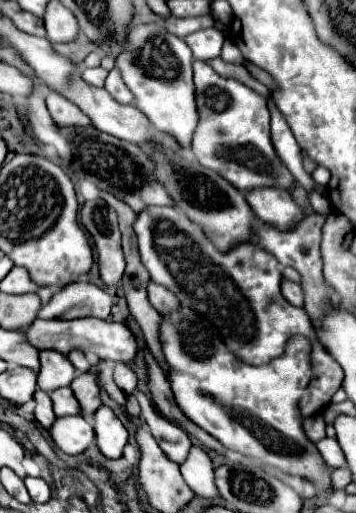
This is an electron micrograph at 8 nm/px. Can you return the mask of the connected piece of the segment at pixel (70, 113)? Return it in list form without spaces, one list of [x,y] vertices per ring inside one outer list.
[[[59,91],[49,93],[47,109],[49,109],[51,117],[57,119],[57,125],[79,125],[79,127],[91,125],[91,119]]]

